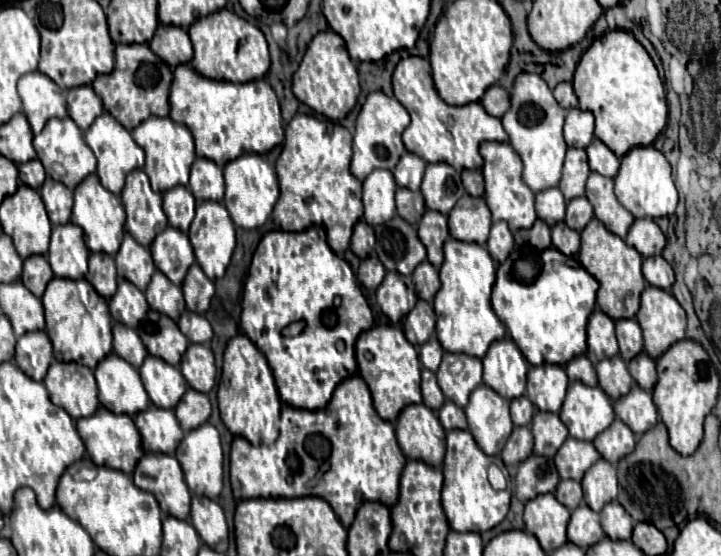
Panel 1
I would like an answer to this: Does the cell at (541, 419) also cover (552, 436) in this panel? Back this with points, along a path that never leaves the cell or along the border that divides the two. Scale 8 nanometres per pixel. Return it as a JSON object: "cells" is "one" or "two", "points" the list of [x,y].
{"cells":"one","points":[[545,429]]}

